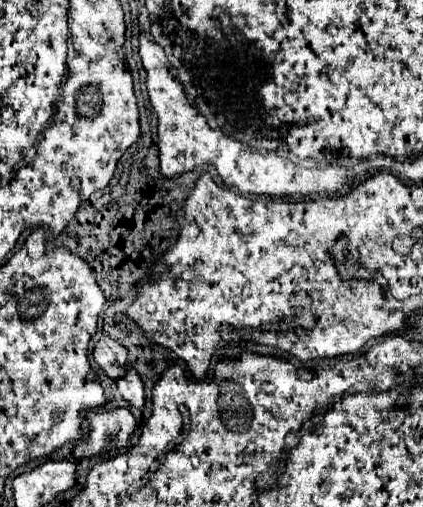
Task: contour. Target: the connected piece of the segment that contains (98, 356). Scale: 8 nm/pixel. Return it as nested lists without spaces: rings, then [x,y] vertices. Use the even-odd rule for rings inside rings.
[[[101,335],[93,349],[93,359],[111,379],[119,379],[127,363],[127,349],[109,335]]]

